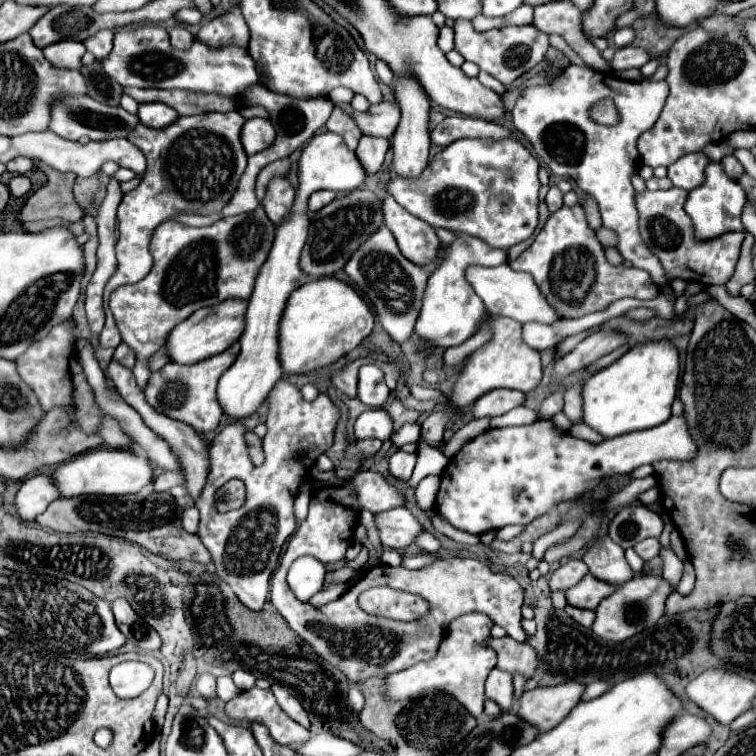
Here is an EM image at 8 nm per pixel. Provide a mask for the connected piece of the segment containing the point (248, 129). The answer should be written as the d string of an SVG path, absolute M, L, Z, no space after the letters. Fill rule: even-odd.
M255 117L255 119L245 121L243 131L241 131L241 143L247 155L267 149L273 141L275 141L275 127L269 119Z

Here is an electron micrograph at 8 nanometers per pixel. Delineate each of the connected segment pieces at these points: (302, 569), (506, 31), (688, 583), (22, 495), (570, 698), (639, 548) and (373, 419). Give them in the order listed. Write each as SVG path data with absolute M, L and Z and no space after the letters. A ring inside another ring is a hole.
M305 555L291 565L287 573L287 583L299 601L309 601L317 591L321 591L325 573L327 569L321 561L315 561L315 557Z
M455 21L455 49L467 59L479 65L479 69L491 73L495 79L499 79L503 85L513 83L519 75L535 67L543 61L543 55L549 47L547 35L535 29L535 25L523 25L523 27L503 27L503 29L491 29L485 33L477 33L471 27L471 21Z
M687 561L687 563L685 563L683 577L681 577L679 585L677 585L677 593L681 593L681 595L689 595L689 593L693 591L693 587L695 587L695 571L693 571L693 565Z
M33 475L25 479L15 495L15 509L23 521L35 521L51 501L59 497L57 487L47 475Z
M557 685L553 689L525 691L515 715L535 727L539 733L553 729L579 703L583 685Z
M645 539L645 541L641 541L641 543L637 543L633 549L635 549L635 553L643 559L643 561L651 561L657 553L659 553L659 539Z
M367 409L355 421L355 437L357 439L377 437L377 439L385 441L385 439L389 439L391 433L393 433L393 423L385 409Z

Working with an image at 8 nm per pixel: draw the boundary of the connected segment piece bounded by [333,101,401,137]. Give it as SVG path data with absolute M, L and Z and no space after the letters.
M389 101L389 103L379 103L379 105L369 105L367 111L355 111L351 107L351 103L333 103L337 109L343 109L345 113L349 113L363 135L369 137L391 137L397 123L399 123L399 109L397 103Z

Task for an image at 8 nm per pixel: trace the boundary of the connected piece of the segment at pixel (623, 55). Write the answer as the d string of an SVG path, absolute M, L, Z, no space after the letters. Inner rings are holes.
M623 47L623 49L617 49L613 61L609 63L613 71L625 71L625 69L639 69L643 67L647 61L651 59L651 53L647 53L645 49L641 47Z

